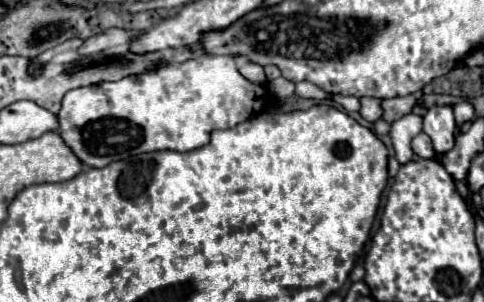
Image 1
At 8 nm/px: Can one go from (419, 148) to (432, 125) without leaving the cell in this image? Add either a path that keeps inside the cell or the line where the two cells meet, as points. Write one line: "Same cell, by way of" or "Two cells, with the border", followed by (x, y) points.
Two cells, with the border (423, 131), (425, 132), (425, 134), (427, 134), (427, 136), (429, 136), (429, 138), (431, 138), (433, 148), (435, 149), (436, 153)

